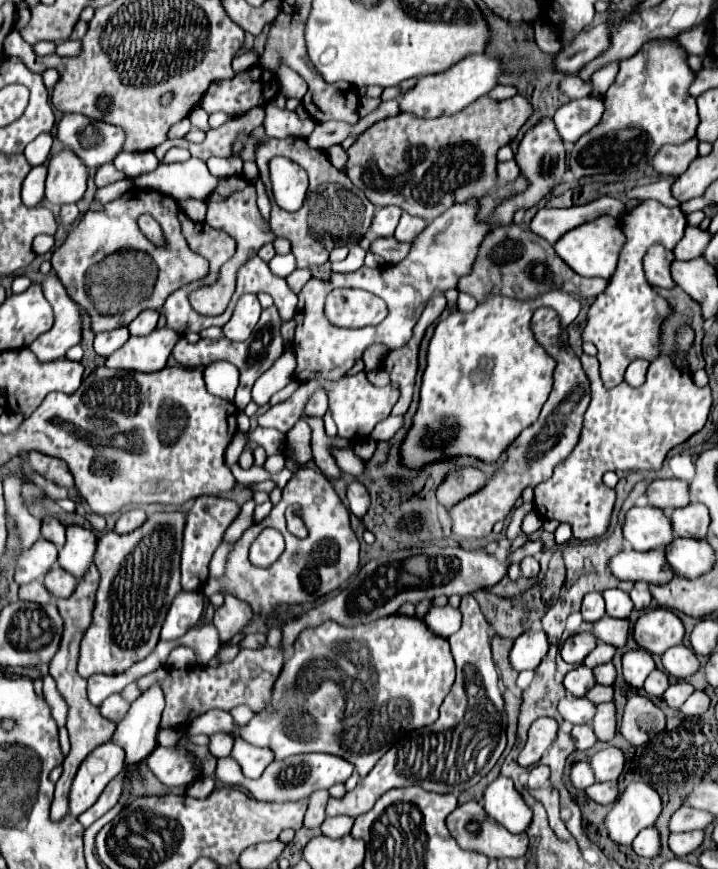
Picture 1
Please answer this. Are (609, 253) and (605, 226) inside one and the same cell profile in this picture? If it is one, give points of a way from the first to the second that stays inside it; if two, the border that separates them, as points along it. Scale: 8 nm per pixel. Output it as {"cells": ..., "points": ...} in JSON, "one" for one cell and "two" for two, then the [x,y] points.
{"cells":"one","points":[[608,240]]}

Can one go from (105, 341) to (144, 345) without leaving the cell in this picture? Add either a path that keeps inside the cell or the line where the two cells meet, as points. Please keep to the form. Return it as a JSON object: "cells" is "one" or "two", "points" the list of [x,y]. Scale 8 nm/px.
{"cells":"two","points":[[106,359],[111,354],[113,354],[113,352],[119,350],[121,346],[124,346],[127,343],[127,340],[130,338],[130,335]]}

